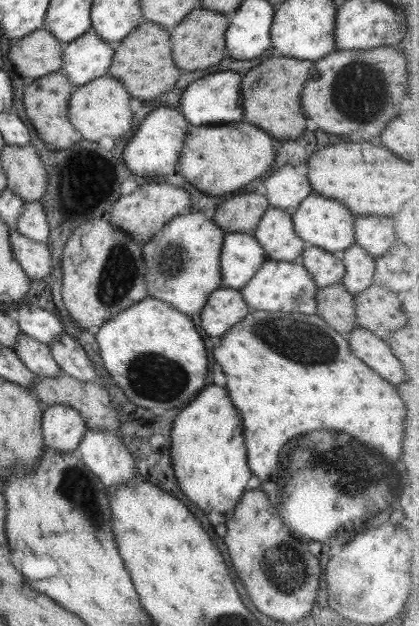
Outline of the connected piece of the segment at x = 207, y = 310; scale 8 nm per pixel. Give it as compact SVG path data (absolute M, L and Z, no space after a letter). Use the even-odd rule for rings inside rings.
M221 286L213 290L200 311L200 328L208 336L222 336L232 324L248 314L239 291Z

